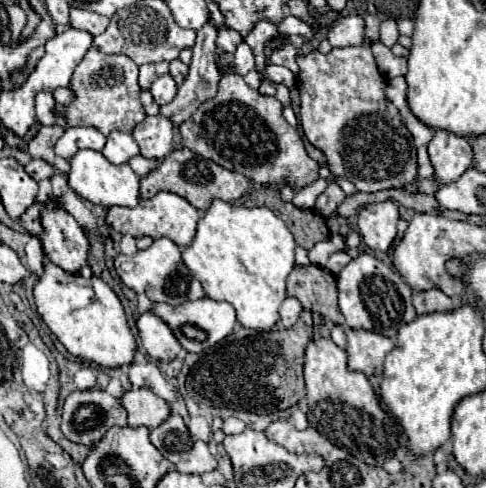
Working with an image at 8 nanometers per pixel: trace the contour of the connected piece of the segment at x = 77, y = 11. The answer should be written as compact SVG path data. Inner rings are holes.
M71 8L71 26L77 30L87 30L93 36L99 36L101 32L105 32L109 18L101 16L97 12L89 12L89 10L81 10L81 8Z

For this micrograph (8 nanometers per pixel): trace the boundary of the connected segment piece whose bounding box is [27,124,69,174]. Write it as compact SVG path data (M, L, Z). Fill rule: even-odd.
M53 124L53 126L41 126L39 132L35 134L35 138L29 142L29 148L27 148L27 150L29 150L29 154L31 154L33 158L47 160L47 162L49 162L53 168L57 168L61 174L67 174L67 172L69 172L69 162L53 152L53 146L55 146L55 142L61 138L63 132L65 132L65 130L63 130L61 126L57 126L57 124Z

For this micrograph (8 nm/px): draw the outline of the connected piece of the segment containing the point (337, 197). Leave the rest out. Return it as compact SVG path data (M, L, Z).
M329 182L327 190L317 198L313 210L327 220L329 216L335 216L335 214L337 214L337 206L339 206L343 200L345 200L345 192L343 192L335 182Z

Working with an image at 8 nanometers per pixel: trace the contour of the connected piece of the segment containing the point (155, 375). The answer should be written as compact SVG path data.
M133 362L127 366L129 380L135 388L149 388L157 396L161 396L167 404L173 404L177 400L175 388L169 384L169 380L159 372L159 366L155 362Z

